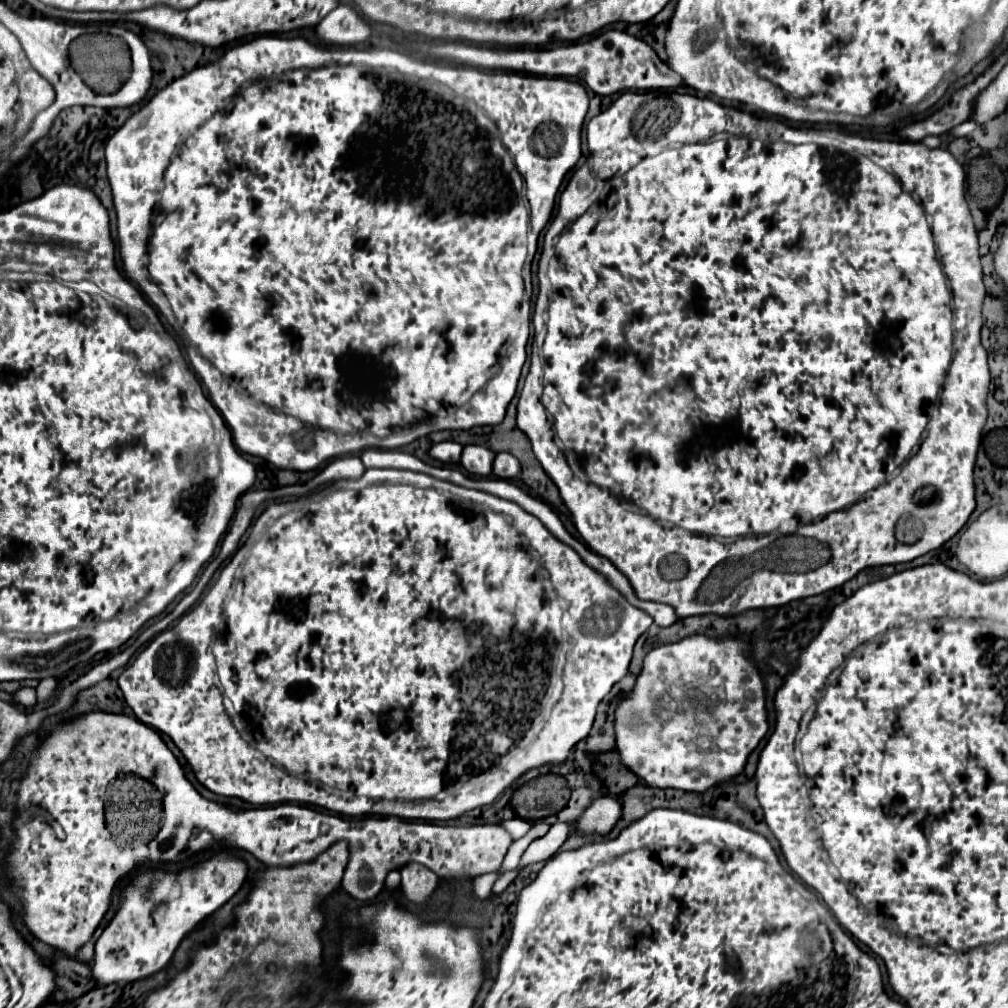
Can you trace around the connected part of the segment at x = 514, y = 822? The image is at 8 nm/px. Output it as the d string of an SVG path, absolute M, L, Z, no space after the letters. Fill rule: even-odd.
M510 818L510 820L502 820L502 822L494 822L494 824L504 828L514 840L522 838L530 830L530 822L524 822L522 818Z

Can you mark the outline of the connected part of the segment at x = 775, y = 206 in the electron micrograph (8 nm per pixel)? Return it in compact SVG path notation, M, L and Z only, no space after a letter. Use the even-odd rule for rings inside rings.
M624 92L608 110L600 112L588 122L586 132L588 132L590 156L586 164L580 166L578 172L574 172L568 186L564 188L560 196L558 214L554 216L544 236L544 250L538 264L540 294L536 298L532 316L536 334L530 356L532 364L538 364L540 368L538 366L530 368L528 380L524 382L524 388L520 392L516 420L518 428L532 442L536 460L560 490L564 504L572 512L574 526L588 544L588 548L608 558L628 578L630 586L634 588L640 600L668 604L674 608L676 616L686 618L700 614L732 616L752 608L776 608L792 600L808 598L838 588L868 566L910 562L930 550L940 548L946 540L950 540L966 524L968 516L976 506L974 462L982 438L982 428L988 418L986 398L990 386L988 352L980 342L982 304L986 298L986 288L982 284L978 234L964 198L966 174L960 162L946 148L928 148L922 142L892 144L884 140L843 134L835 128L819 130L814 127L790 127L773 118L758 117L738 108L726 108L710 98L696 98L678 92L668 92L668 98L658 96L654 92ZM617 175L622 175L620 182L611 180ZM834 238L846 240L848 246L852 248L846 260L840 256L842 250L846 252L846 246L844 248L836 246L838 242ZM546 269L550 280L546 278ZM540 346L544 352L544 362L538 358ZM548 414L554 416L552 420L556 426L556 434L562 440L564 448L578 458L586 482L572 474L564 454L554 444L555 433L548 422ZM924 428L927 433L924 442L920 444L920 450L901 466L900 473L894 480L886 481L886 478L910 456ZM928 484L940 492L940 498L927 504L912 500L912 494ZM613 494L620 494L623 499L632 500L648 515L636 514L628 507L623 508L621 499ZM918 514L920 514L918 520L924 522L922 538L914 544L898 542L894 536L898 520L904 520L906 516L916 518ZM796 530L802 536L810 536L828 544L832 556L826 562L826 566L798 574L798 572L778 572L746 564L750 556L754 560L754 552L760 552L764 546L772 542L770 536L774 532L784 536L796 534Z

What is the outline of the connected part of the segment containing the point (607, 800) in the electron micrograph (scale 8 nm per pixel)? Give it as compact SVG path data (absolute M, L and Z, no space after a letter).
M600 796L596 802L592 802L582 818L572 826L578 828L580 832L598 832L598 834L608 834L614 824L618 822L622 806L614 796Z

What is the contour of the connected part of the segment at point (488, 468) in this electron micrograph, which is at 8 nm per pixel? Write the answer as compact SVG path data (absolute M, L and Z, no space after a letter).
M470 444L470 446L464 446L460 464L462 464L470 474L488 476L488 474L492 472L492 460L494 460L494 454L492 454L488 448Z

